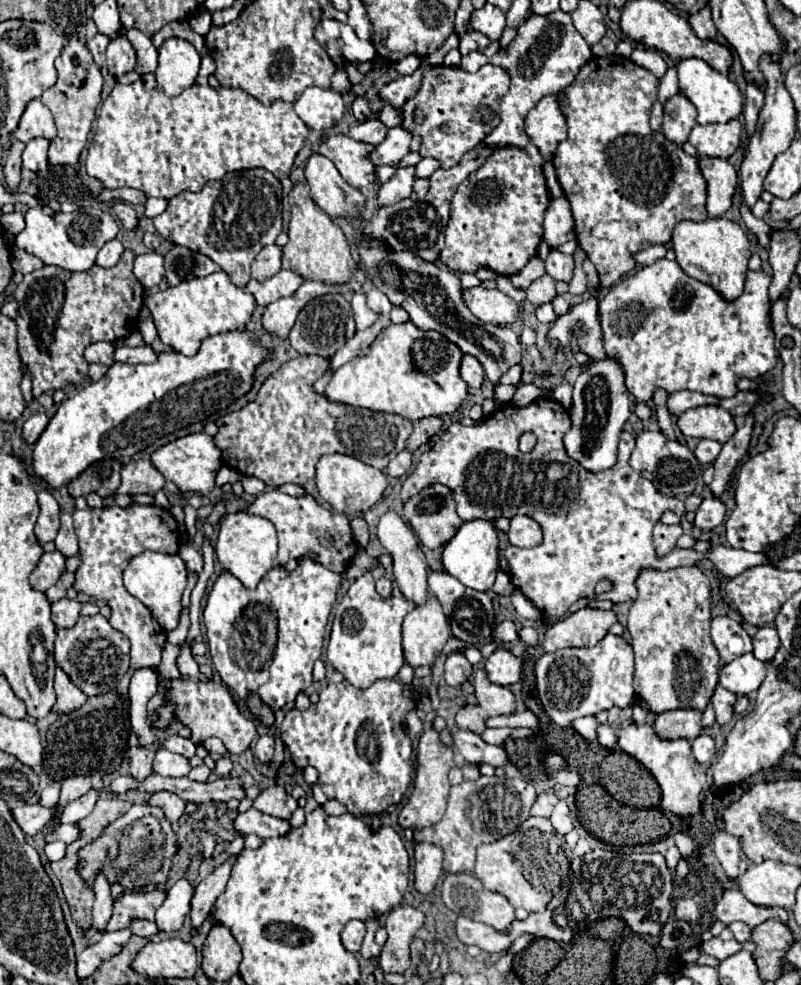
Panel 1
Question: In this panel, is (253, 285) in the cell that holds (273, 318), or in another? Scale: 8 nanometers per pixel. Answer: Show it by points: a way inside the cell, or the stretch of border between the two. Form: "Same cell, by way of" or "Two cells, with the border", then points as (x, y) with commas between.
Two cells, with the border (266, 307), (274, 301), (279, 301), (295, 293), (296, 289), (299, 289), (305, 280)

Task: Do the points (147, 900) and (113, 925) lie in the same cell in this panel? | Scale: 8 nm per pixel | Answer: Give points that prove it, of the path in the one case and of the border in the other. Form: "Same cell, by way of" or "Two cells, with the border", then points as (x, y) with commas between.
Same cell, by way of (125, 916)

